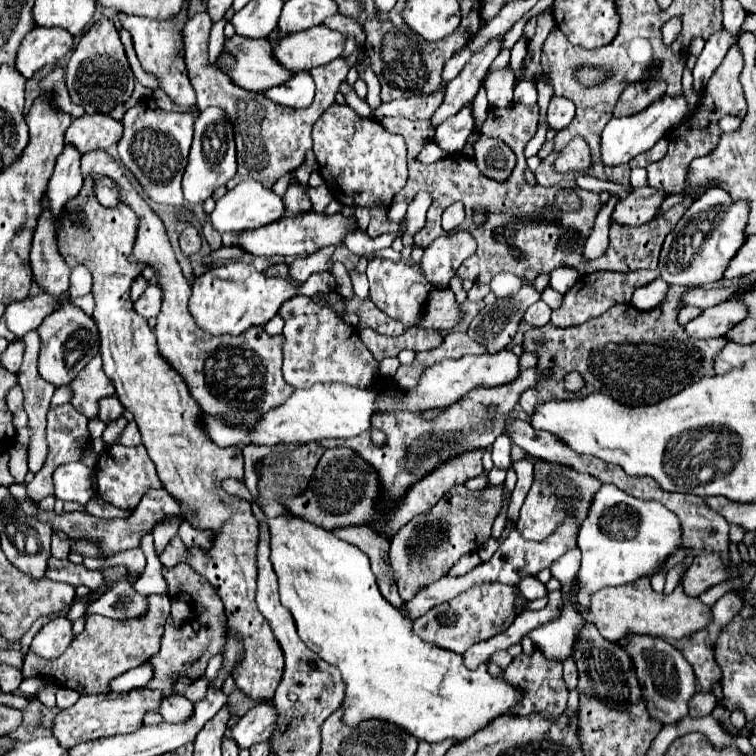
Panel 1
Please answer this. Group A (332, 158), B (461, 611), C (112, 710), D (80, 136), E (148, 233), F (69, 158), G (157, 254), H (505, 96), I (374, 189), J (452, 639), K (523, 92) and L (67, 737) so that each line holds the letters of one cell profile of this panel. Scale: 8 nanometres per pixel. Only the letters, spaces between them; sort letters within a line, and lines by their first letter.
A I
B J
C L
D
E G
F
H
K

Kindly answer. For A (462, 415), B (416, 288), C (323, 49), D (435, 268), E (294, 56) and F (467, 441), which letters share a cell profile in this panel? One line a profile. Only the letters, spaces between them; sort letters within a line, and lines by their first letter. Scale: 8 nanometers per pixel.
A F
B
C E
D

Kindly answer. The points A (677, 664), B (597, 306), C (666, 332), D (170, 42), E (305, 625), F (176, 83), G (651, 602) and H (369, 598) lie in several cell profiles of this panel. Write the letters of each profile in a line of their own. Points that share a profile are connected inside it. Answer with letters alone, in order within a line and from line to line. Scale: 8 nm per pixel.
A
B
C
D F
E H
G

